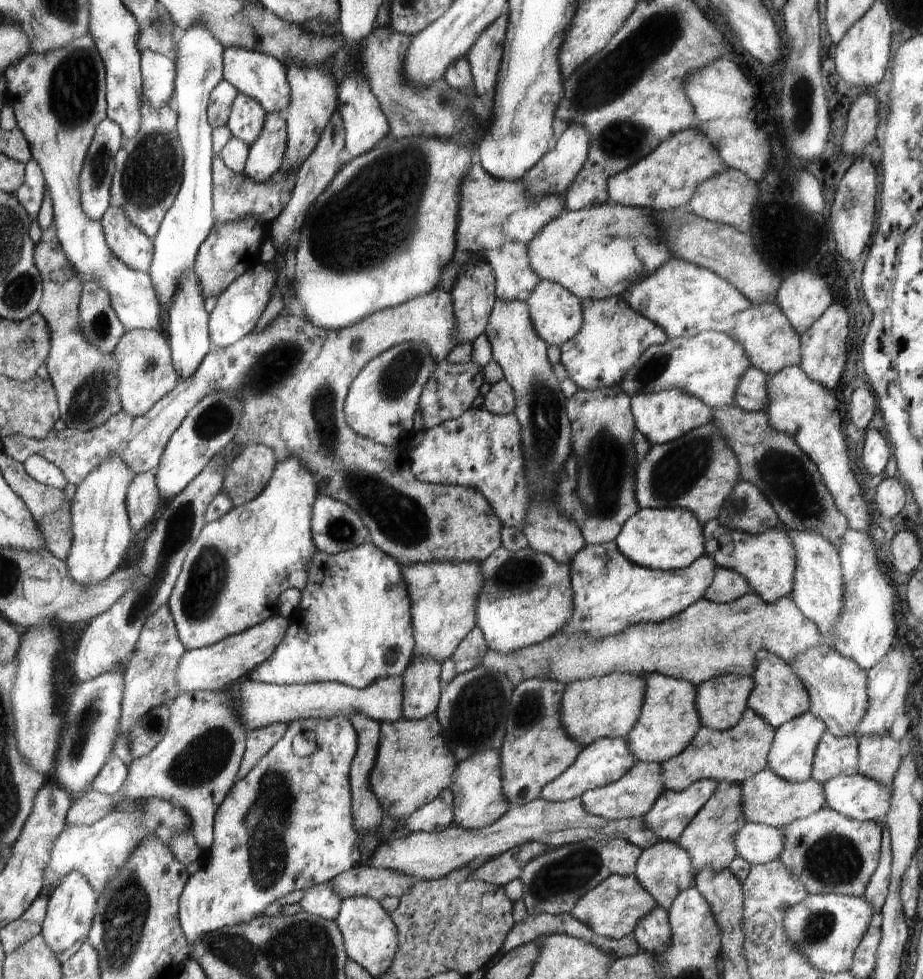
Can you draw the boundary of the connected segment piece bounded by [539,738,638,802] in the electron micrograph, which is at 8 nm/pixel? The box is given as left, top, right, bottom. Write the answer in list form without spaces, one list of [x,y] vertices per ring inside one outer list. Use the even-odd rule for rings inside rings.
[[[603,738],[586,745],[582,753],[576,757],[576,762],[568,768],[568,774],[564,778],[555,778],[556,782],[544,786],[544,794],[539,794],[540,799],[562,802],[571,798],[582,797],[589,790],[611,785],[630,772],[632,766],[638,762],[638,758],[628,750],[628,742],[622,738]]]

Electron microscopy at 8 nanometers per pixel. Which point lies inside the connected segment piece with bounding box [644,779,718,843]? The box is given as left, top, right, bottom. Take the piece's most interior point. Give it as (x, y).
(671, 814)

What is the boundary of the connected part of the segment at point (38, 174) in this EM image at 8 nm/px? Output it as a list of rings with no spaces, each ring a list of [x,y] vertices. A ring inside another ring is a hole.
[[[32,159],[27,164],[27,175],[24,180],[24,186],[18,190],[18,198],[24,206],[28,208],[30,216],[36,220],[40,216],[40,210],[44,206],[46,200],[46,192],[48,192],[48,182],[45,172],[40,166],[40,162]]]

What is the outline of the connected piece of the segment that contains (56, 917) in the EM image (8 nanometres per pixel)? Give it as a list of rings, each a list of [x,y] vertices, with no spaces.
[[[80,870],[72,872],[64,878],[63,884],[55,890],[51,896],[49,904],[48,918],[45,922],[43,930],[46,942],[61,956],[70,950],[72,946],[76,946],[82,938],[90,935],[94,926],[95,918],[99,908],[99,896],[96,890],[92,888],[90,880],[86,874],[82,874]]]

